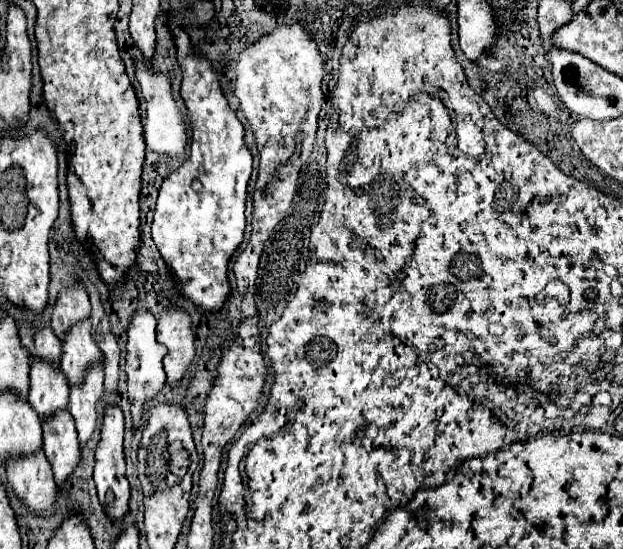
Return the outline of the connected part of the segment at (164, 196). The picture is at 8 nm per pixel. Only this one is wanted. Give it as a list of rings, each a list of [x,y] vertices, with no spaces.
[[[170,21],[170,27],[184,75],[180,95],[186,103],[186,117],[192,127],[192,145],[188,161],[168,175],[160,187],[152,219],[152,239],[168,263],[174,289],[210,313],[222,309],[230,295],[226,271],[228,259],[244,237],[244,205],[252,173],[252,155],[244,145],[244,127],[222,95],[218,75],[206,59],[194,55],[188,35],[174,21]]]

